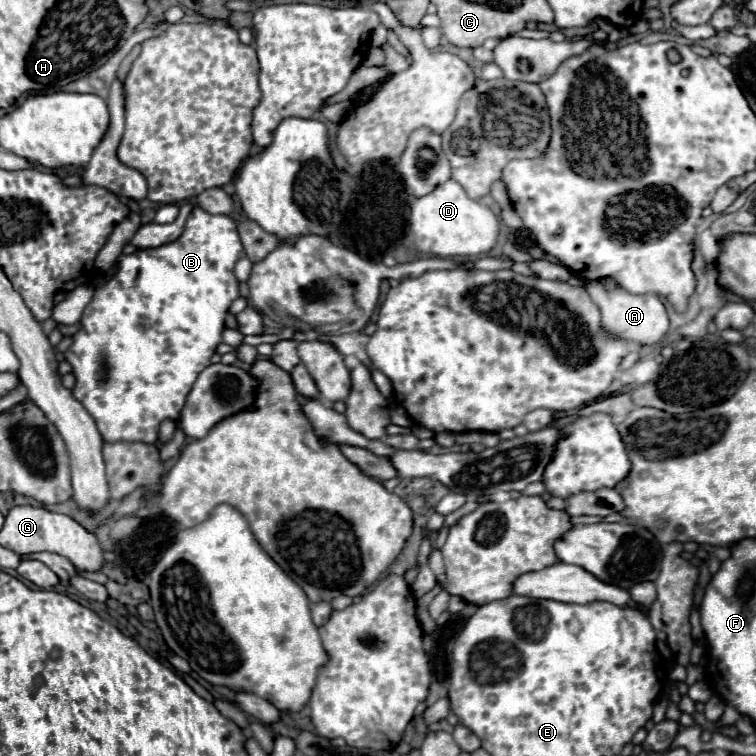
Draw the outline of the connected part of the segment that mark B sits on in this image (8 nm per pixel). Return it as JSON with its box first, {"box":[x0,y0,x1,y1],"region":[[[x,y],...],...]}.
{"box":[64,207,244,443],"region":[[[194,207],[176,241],[158,249],[138,249],[132,255],[122,255],[118,259],[118,273],[96,289],[64,357],[76,377],[72,395],[94,417],[106,443],[156,443],[162,421],[172,419],[178,423],[192,383],[210,365],[210,357],[222,341],[228,307],[238,297],[234,263],[242,255],[244,249],[234,219],[228,215],[210,215]]]}

